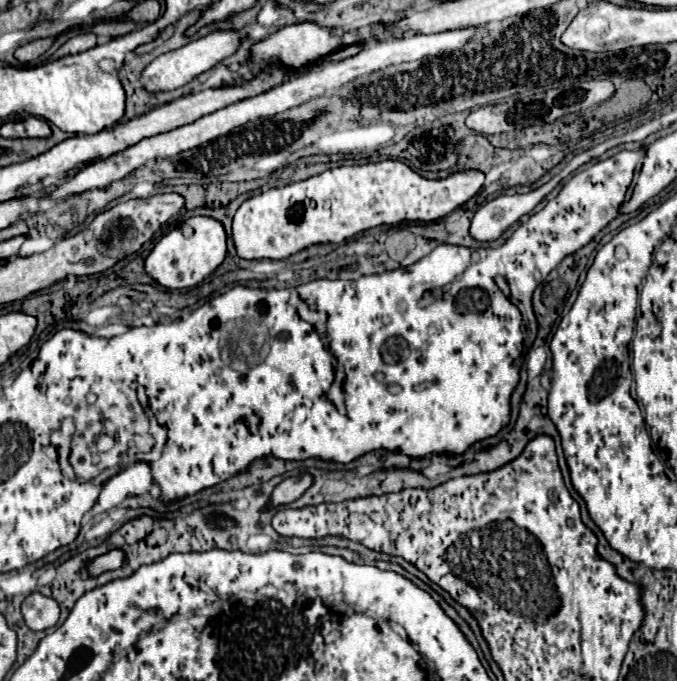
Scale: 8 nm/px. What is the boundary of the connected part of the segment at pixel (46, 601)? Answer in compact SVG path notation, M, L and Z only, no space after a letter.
M32 593L22 603L22 615L32 631L44 631L58 623L58 603L40 593Z

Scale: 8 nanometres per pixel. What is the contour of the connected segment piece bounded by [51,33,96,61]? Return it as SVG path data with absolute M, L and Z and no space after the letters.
M84 33L84 35L72 37L72 39L68 39L68 41L51 56L51 61L60 59L60 57L66 57L66 55L82 53L82 51L86 51L86 49L92 49L94 45L96 45L96 35L92 35L92 33Z

